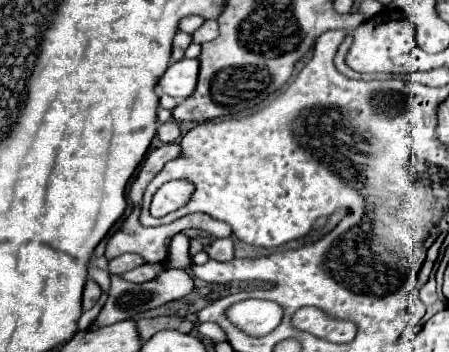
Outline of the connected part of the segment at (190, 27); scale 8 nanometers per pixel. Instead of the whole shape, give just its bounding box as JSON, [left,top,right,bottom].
[180,16,204,34]

